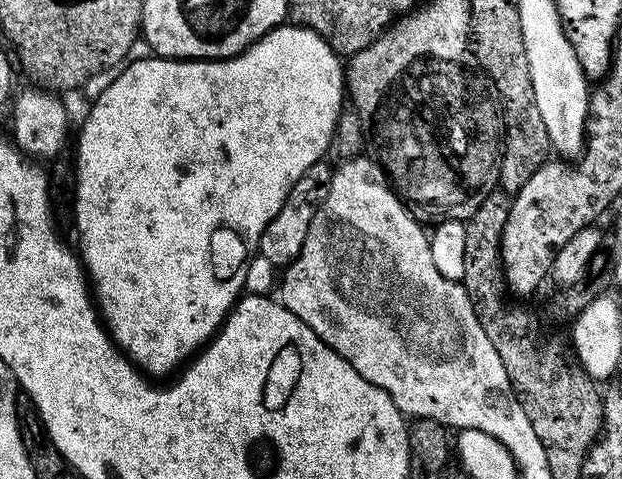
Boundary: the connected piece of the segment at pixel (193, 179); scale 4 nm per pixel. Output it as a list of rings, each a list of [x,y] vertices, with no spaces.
[[[296,23],[278,25],[250,45],[244,53],[238,53],[235,57],[170,59],[150,55],[130,60],[121,71],[121,74],[118,72],[114,76],[111,87],[103,90],[98,97],[92,98],[90,105],[93,106],[90,107],[89,114],[81,125],[81,134],[77,137],[77,202],[73,209],[77,212],[77,233],[81,236],[79,256],[99,316],[117,348],[142,373],[153,379],[161,379],[164,373],[171,372],[173,368],[176,370],[182,363],[188,362],[194,356],[195,350],[204,346],[216,334],[228,317],[229,310],[237,304],[245,289],[247,267],[258,252],[267,223],[271,223],[271,219],[279,215],[279,207],[283,207],[291,187],[299,183],[307,167],[328,154],[329,144],[333,134],[337,132],[343,112],[341,97],[343,101],[347,86],[343,61],[338,53],[314,29],[306,29]]]

